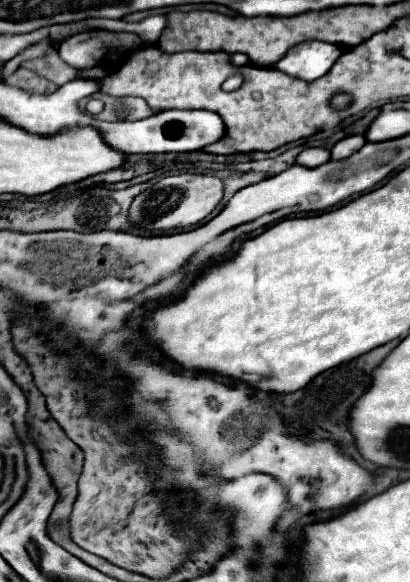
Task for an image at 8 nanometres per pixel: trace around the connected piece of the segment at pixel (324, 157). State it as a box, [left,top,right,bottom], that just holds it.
[298,147,330,167]

